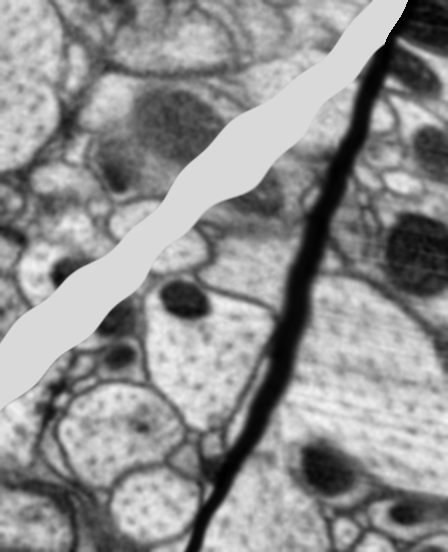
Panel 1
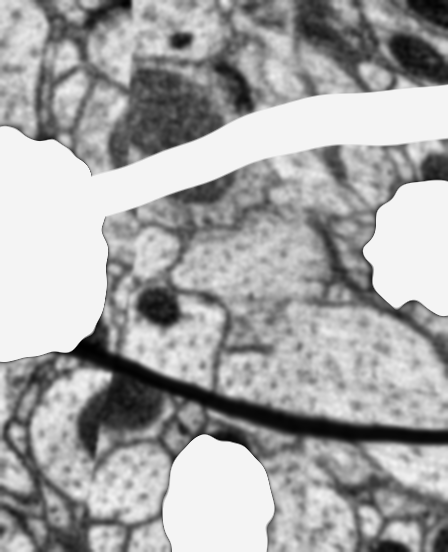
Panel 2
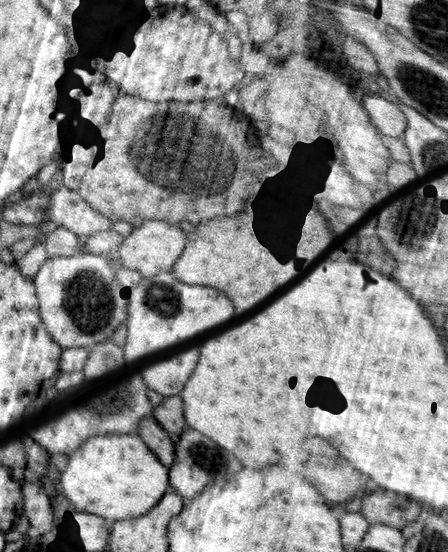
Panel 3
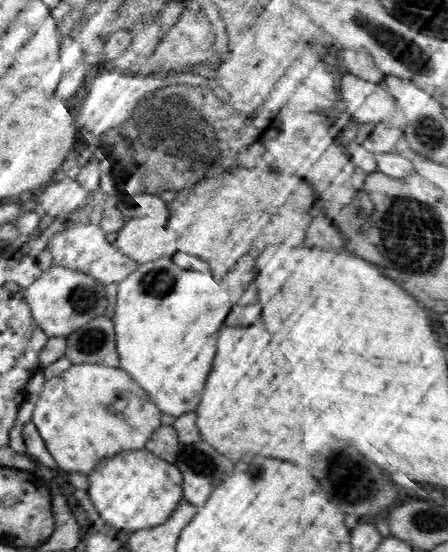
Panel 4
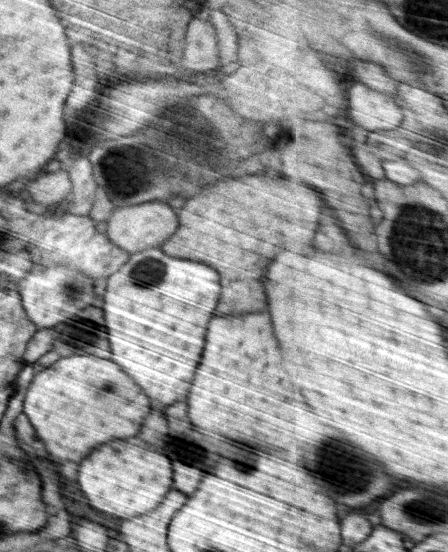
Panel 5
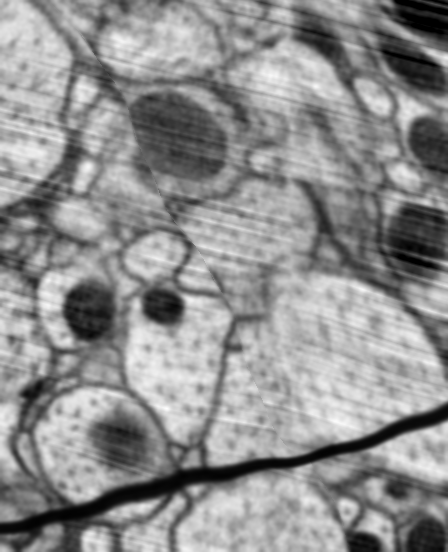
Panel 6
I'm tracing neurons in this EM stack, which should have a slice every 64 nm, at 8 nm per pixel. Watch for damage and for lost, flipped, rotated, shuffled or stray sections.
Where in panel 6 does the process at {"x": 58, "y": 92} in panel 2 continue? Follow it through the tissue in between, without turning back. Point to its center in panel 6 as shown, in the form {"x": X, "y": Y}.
{"x": 106, "y": 121}

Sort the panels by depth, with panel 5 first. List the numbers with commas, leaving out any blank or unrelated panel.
5, 4, 1, 6, 3, 2

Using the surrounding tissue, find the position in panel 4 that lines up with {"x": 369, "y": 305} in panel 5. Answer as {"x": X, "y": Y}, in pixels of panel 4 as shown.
{"x": 359, "y": 296}

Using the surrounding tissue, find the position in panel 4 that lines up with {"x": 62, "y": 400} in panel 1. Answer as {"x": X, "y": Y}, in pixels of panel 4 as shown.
{"x": 37, "y": 384}

